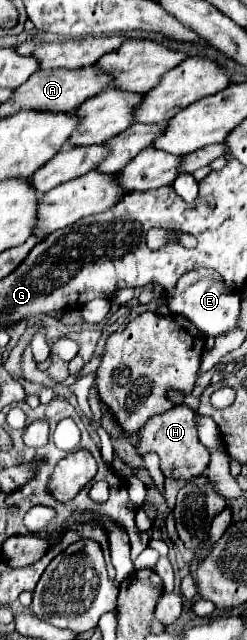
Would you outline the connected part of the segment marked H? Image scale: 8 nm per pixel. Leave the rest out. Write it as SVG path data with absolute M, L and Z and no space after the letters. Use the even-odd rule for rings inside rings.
M178 404L172 406L168 412L154 416L154 420L148 422L148 426L144 426L140 430L142 434L142 442L138 446L140 454L146 452L156 452L160 456L162 462L162 474L166 478L174 478L174 480L190 480L192 476L198 476L206 470L210 456L208 456L208 448L198 440L198 428L196 428L196 416L198 412L188 408L186 404Z

